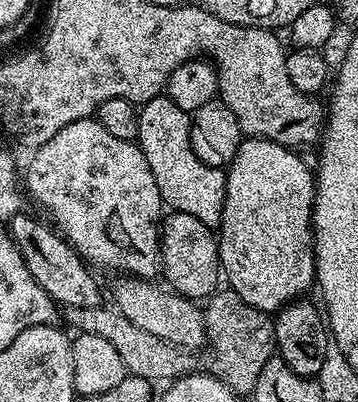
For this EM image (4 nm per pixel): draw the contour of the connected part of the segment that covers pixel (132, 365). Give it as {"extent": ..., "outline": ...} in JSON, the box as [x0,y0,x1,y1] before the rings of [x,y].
{"extent":[63,306,198,381],"outline":[[[116,306],[67,307],[63,311],[63,319],[74,327],[74,332],[103,337],[103,341],[108,341],[118,351],[128,374],[150,381],[172,381],[198,370],[196,354],[183,353],[181,348],[164,343],[159,337],[139,329],[139,325],[131,325],[131,321],[127,321],[127,317],[123,317],[123,313]]]}

